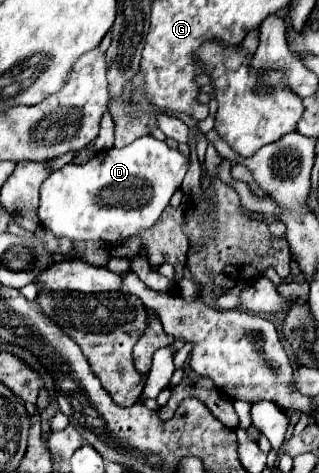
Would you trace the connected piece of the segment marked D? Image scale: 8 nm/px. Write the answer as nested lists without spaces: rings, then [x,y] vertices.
[[[142,136],[124,148],[110,148],[96,154],[86,164],[66,164],[64,168],[52,172],[40,186],[40,224],[50,228],[58,238],[70,238],[72,242],[96,240],[108,246],[116,246],[140,232],[152,228],[166,204],[170,202],[176,188],[180,188],[190,166],[190,158],[176,148],[168,148],[166,142],[154,136]]]

